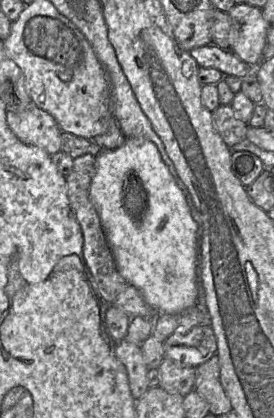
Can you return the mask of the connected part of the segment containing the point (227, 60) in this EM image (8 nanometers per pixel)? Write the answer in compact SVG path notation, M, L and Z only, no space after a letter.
M214 44L200 46L189 51L201 68L215 68L224 76L243 78L255 70L255 67L242 61L233 52Z

